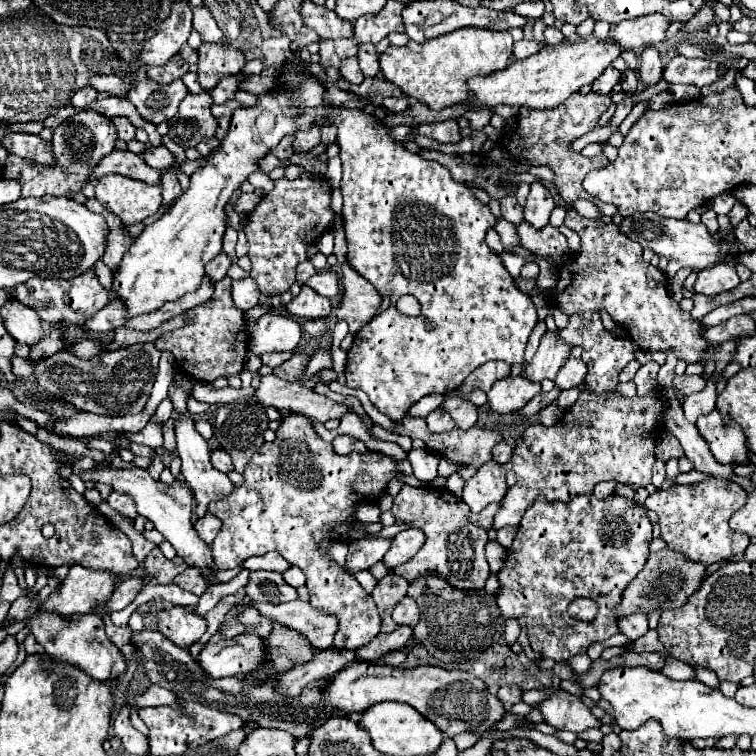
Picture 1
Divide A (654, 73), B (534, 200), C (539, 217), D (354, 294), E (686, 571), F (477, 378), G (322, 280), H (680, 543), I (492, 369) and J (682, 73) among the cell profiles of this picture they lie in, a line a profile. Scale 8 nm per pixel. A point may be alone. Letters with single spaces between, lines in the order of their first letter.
A
B C
D
E
F I
G
H
J

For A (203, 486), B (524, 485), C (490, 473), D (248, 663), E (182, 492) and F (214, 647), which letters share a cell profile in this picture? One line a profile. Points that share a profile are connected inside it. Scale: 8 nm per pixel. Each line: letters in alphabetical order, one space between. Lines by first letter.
A
B
C
D F
E

